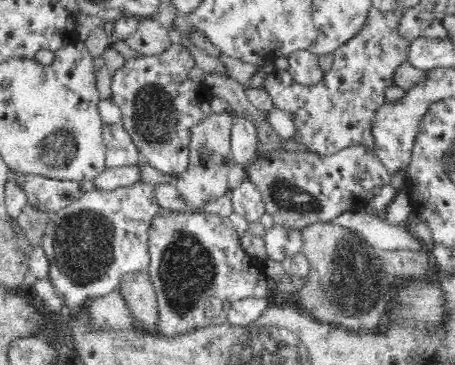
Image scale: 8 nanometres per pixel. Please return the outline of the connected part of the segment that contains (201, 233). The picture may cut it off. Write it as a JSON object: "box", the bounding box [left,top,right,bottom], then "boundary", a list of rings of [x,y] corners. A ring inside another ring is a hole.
{"box":[148,207,269,335],"boundary":[[[161,207],[150,220],[149,252],[151,264],[148,272],[157,291],[161,313],[161,324],[155,333],[177,335],[199,327],[211,327],[224,321],[232,302],[247,298],[266,299],[269,294],[269,283],[262,264],[242,251],[237,231],[229,217],[209,215],[205,212],[195,215]]]}

